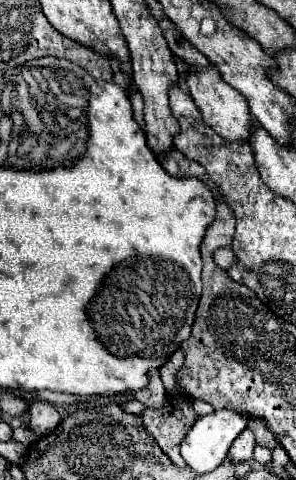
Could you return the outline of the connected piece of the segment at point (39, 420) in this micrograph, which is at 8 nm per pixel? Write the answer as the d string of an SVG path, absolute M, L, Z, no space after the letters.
M34 400L28 408L28 416L30 416L30 430L36 436L50 434L60 422L58 410L50 402L44 402L44 400Z

